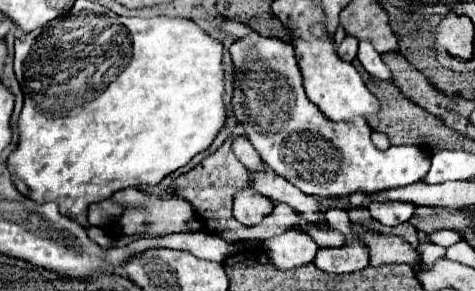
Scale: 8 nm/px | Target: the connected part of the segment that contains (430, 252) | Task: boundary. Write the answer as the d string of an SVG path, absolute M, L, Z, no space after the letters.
M432 242L420 244L418 250L420 250L420 266L424 266L424 268L432 266L438 258L442 258L442 256L446 254L446 248L436 246L436 244L432 244Z

